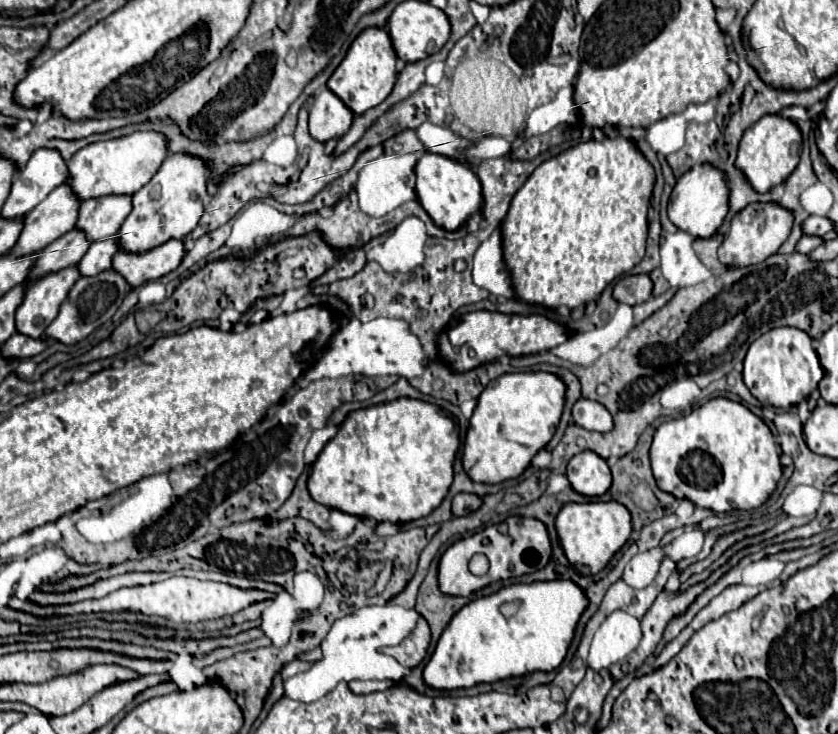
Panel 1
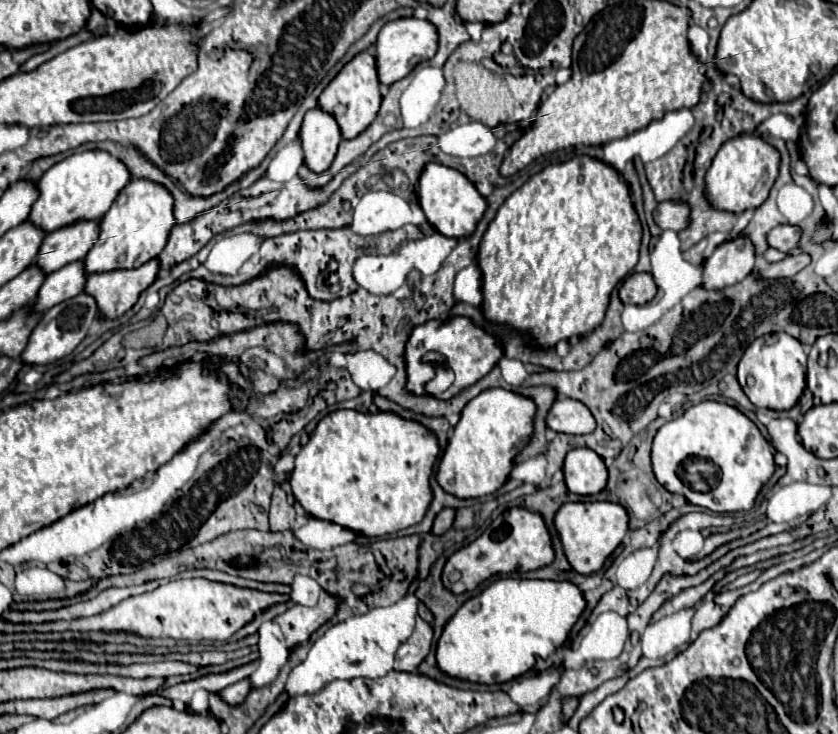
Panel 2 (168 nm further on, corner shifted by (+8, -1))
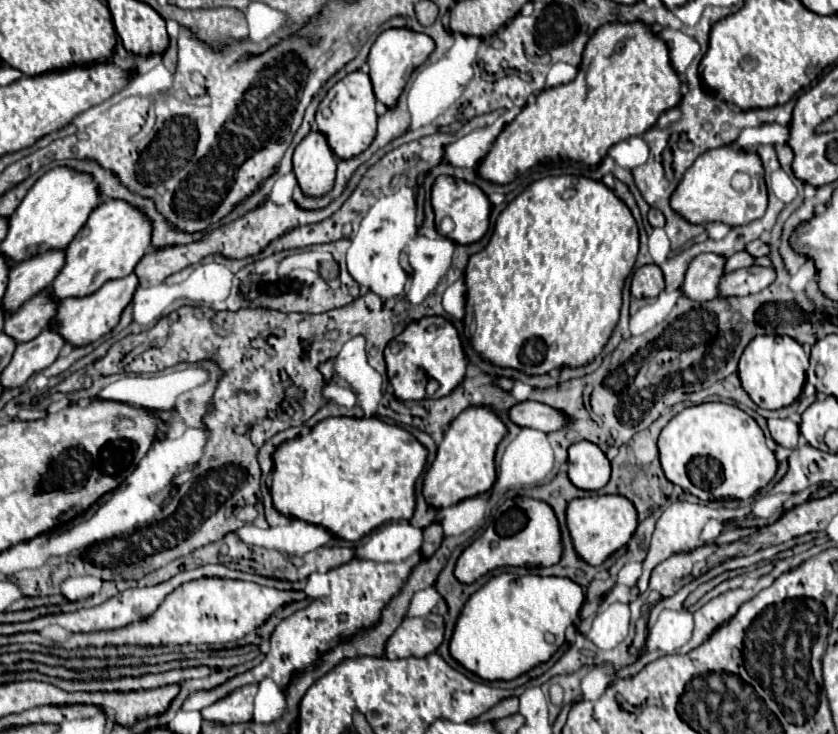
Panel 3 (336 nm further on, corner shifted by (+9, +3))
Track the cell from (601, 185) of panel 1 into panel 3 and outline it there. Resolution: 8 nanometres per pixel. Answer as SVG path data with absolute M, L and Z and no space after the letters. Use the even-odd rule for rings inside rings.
M562 174L562 176L546 176L540 178L536 182L532 182L522 194L518 194L496 218L496 226L492 232L492 238L488 242L488 246L470 256L470 262L466 266L466 334L472 336L472 344L474 348L482 354L484 360L502 366L502 368L516 368L522 370L526 374L546 374L550 370L554 370L556 366L584 366L590 360L594 360L596 354L600 354L600 350L604 348L604 344L608 342L618 316L620 316L620 306L622 306L622 288L624 288L624 280L626 276L632 272L636 256L639 253L639 230L636 226L636 220L632 216L632 212L628 210L628 206L614 194L614 190L610 190L604 182L600 180L592 180L586 176L573 176L572 174ZM562 192L574 192L570 198L564 198Z

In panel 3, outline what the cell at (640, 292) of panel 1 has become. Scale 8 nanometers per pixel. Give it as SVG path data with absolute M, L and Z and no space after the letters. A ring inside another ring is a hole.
M646 264L638 268L632 276L630 292L634 298L652 298L664 290L662 270L656 264Z

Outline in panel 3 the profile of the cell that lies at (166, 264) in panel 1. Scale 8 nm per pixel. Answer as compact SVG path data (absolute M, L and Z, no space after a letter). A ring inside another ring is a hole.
M128 274L126 278L110 280L110 282L106 282L106 286L100 286L94 294L90 294L90 298L66 298L66 302L60 304L58 314L54 316L52 322L58 324L58 332L70 344L84 346L88 342L94 342L118 324L120 314L130 304L136 288L138 288L138 276L136 274Z

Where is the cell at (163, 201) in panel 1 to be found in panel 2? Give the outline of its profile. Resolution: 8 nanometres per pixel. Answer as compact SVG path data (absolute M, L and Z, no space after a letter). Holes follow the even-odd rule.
M151 180L129 182L119 192L109 212L99 220L99 238L89 254L83 258L85 276L95 272L131 270L157 258L157 254L167 244L167 234L173 226L173 196L163 186Z

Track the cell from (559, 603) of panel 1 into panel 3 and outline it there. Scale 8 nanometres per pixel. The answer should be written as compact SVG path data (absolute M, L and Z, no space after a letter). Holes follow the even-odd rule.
M498 574L488 580L478 592L474 592L462 614L456 620L452 638L450 638L450 656L462 664L472 674L482 680L514 680L526 674L530 668L546 662L564 642L568 626L578 618L584 604L584 590L570 578L558 576L514 576Z

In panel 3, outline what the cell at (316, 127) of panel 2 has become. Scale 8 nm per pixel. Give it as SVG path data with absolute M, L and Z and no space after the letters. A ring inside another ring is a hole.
M312 128L296 146L294 174L300 188L308 196L322 196L332 188L336 176L336 158L320 130Z

